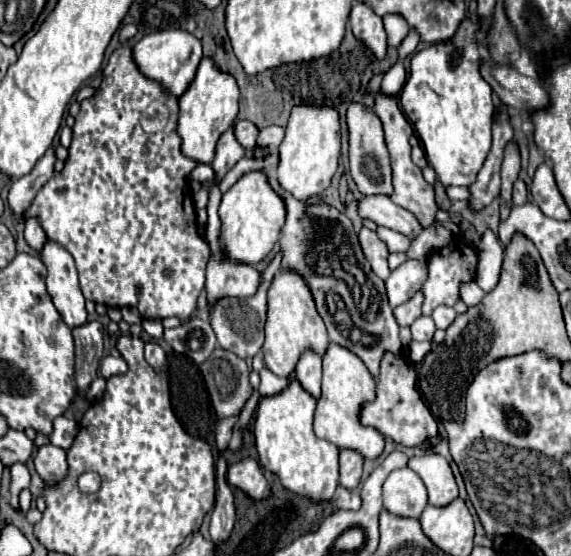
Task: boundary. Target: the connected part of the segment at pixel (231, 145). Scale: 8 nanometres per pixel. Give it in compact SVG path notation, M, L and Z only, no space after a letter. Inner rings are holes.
M233 127L229 131L225 131L225 135L219 139L217 143L217 155L211 163L213 171L215 171L215 179L211 185L217 185L223 175L245 155L245 149L237 143L237 139L233 139Z

